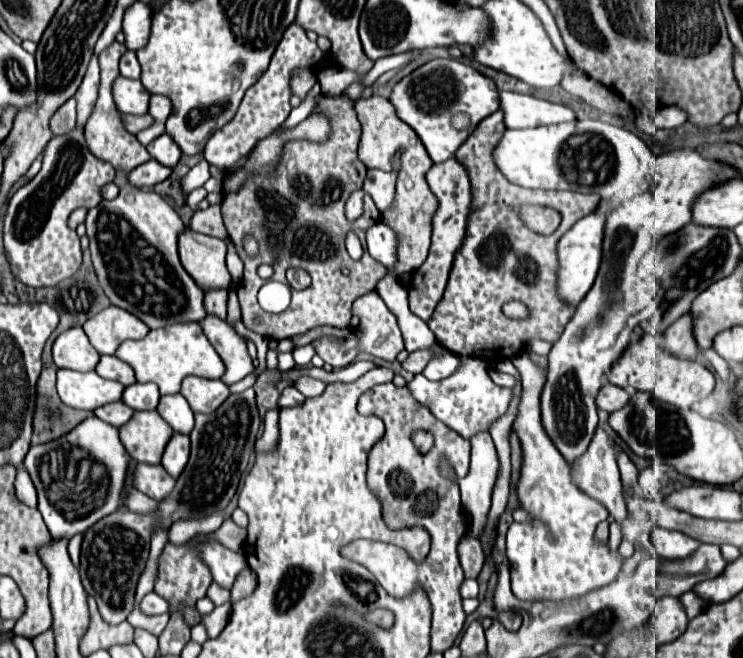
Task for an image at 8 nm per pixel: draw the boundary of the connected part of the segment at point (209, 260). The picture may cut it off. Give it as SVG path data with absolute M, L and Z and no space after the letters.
M186 228L178 240L184 270L206 292L206 288L230 288L232 278L226 268L226 242Z

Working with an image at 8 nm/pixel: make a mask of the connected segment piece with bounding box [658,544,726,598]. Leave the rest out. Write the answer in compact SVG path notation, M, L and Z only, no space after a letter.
M714 544L698 546L698 552L690 560L662 560L660 566L660 594L662 596L680 596L688 592L694 584L713 579L726 568L726 560L720 554L720 548Z

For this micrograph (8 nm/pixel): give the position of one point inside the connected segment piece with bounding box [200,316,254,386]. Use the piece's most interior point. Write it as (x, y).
(230, 347)

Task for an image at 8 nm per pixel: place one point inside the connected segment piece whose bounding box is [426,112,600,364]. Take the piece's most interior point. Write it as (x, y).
(500, 260)

